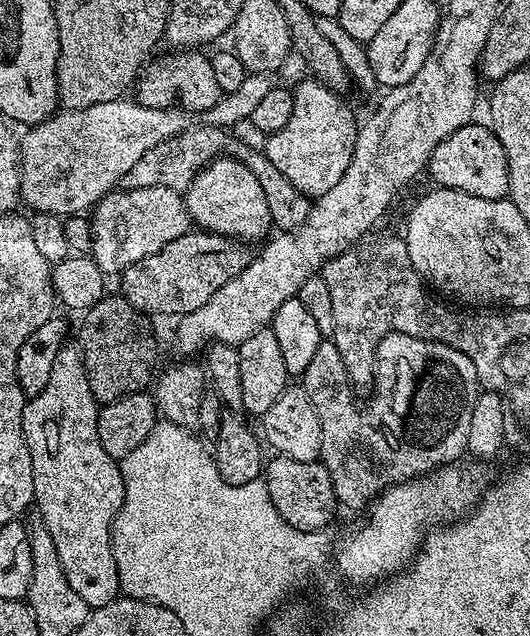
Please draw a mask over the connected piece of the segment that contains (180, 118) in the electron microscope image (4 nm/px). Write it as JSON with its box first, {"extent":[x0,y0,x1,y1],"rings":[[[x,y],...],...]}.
{"extent":[19,74,274,216],"rings":[[[249,74],[246,80],[242,80],[242,84],[234,92],[225,94],[218,100],[218,104],[214,104],[214,108],[202,111],[201,114],[192,114],[189,110],[181,110],[179,108],[169,108],[163,110],[162,108],[150,108],[149,106],[140,105],[139,101],[131,100],[127,97],[115,98],[109,102],[102,104],[94,104],[90,108],[82,108],[81,110],[65,110],[61,109],[59,112],[52,115],[51,118],[45,122],[38,122],[35,126],[25,129],[22,137],[19,139],[20,144],[20,196],[23,205],[29,206],[29,211],[38,214],[59,214],[61,216],[69,215],[83,215],[85,212],[91,211],[96,203],[101,198],[111,194],[113,190],[117,189],[123,183],[126,172],[130,172],[130,168],[134,168],[134,164],[138,164],[138,160],[142,160],[142,156],[146,156],[146,152],[150,148],[154,148],[154,144],[162,144],[162,140],[170,140],[170,136],[178,136],[182,132],[186,132],[195,126],[223,126],[225,128],[232,128],[238,120],[251,118],[254,112],[254,107],[262,101],[266,96],[266,92],[270,92],[274,85],[273,79],[267,74]]]}

